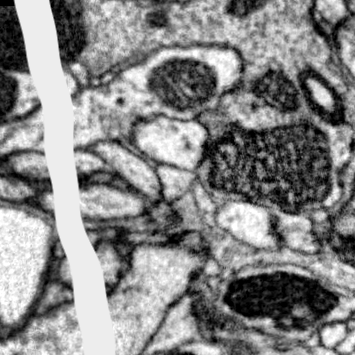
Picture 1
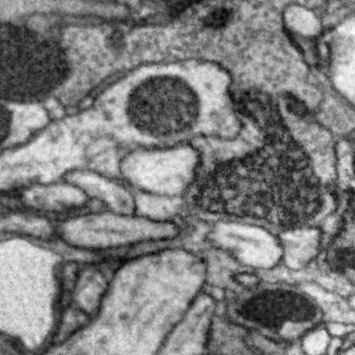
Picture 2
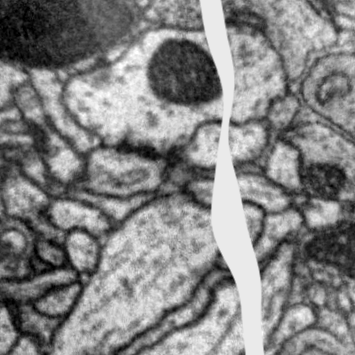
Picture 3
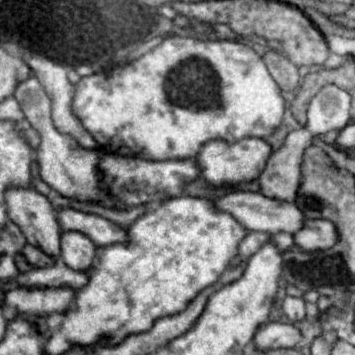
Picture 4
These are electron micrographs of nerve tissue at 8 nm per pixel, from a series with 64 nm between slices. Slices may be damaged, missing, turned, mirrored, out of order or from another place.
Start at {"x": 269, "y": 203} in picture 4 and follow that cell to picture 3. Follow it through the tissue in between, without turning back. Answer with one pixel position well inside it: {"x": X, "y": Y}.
{"x": 257, "y": 189}

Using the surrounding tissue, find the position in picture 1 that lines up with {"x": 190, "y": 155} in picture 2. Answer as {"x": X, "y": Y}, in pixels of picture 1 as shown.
{"x": 211, "y": 134}

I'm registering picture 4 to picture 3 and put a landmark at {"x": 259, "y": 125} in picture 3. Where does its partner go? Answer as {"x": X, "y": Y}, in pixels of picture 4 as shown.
{"x": 254, "y": 142}

